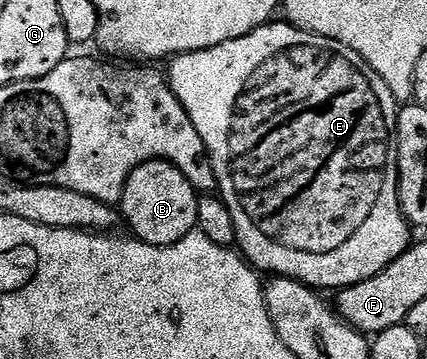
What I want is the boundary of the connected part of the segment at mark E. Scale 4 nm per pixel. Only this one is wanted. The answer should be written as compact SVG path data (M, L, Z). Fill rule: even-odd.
M288 22L277 23L263 24L245 36L214 48L172 57L167 79L191 122L195 122L195 130L199 130L199 138L203 138L205 149L209 151L209 160L217 179L217 192L225 201L227 210L231 210L231 218L235 218L236 247L240 255L258 273L286 276L314 290L350 288L359 282L367 282L367 278L375 278L375 274L391 266L391 262L395 262L395 258L402 256L411 246L411 225L403 214L397 193L395 137L399 101L391 94L387 82L383 82L383 78L379 78L379 74L375 74L375 70L371 70L368 62L355 54L355 50L343 46L343 42L304 32Z

